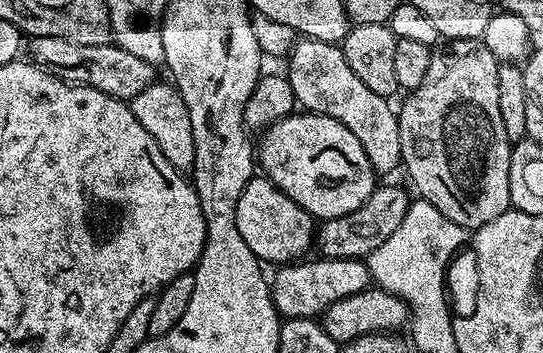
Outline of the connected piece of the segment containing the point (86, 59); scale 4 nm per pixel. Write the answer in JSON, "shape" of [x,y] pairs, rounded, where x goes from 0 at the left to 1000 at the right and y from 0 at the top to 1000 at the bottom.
{"shape":[[[64,102],[53,116],[52,147],[53,136],[53,178],[66,184],[74,198],[127,238],[184,255],[215,283],[238,289],[250,278],[250,266],[263,263],[273,255],[273,244],[287,235],[285,184],[265,176],[265,164],[250,164],[250,153],[241,153],[208,119],[192,130],[145,130],[140,119],[125,119],[118,108]]]}

